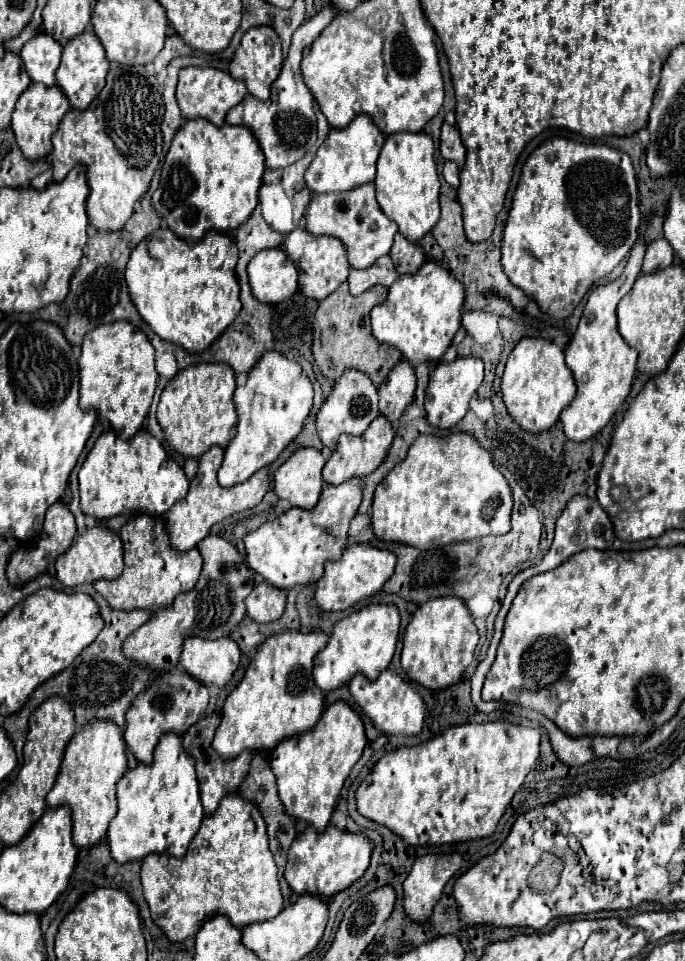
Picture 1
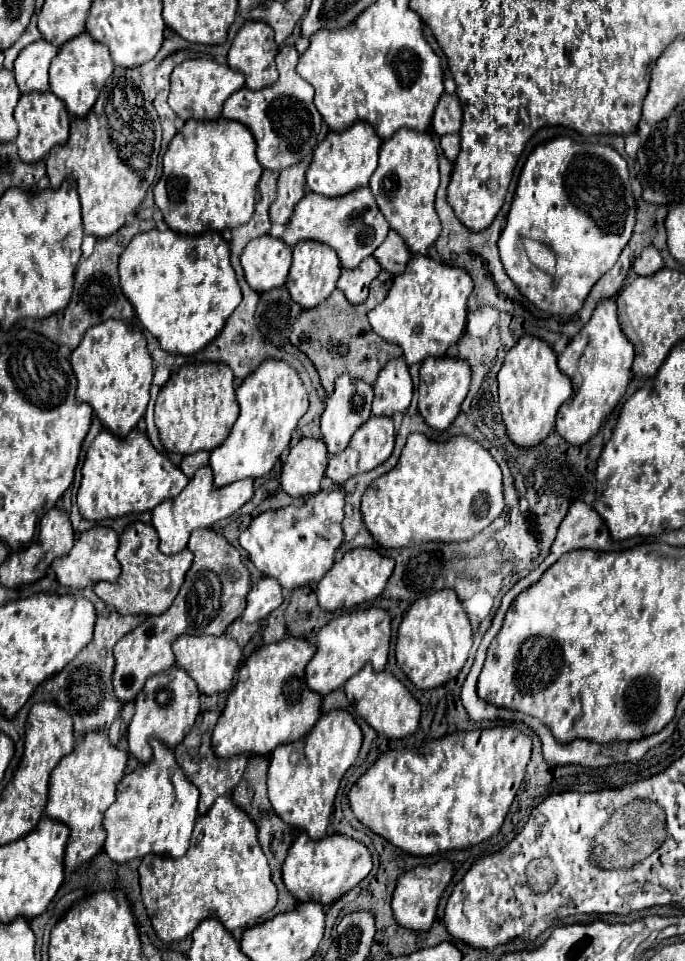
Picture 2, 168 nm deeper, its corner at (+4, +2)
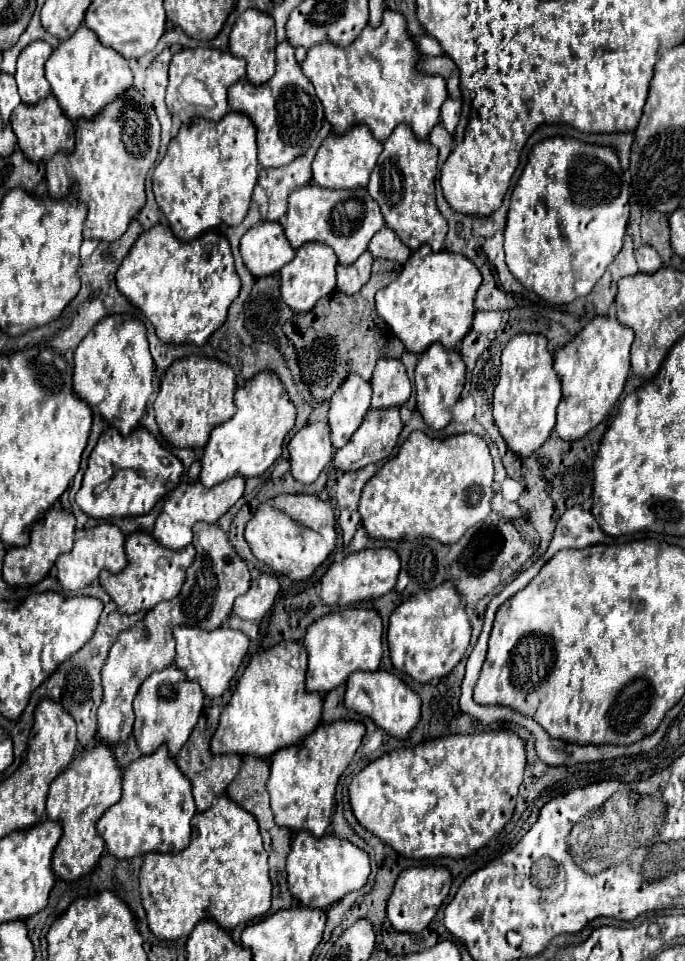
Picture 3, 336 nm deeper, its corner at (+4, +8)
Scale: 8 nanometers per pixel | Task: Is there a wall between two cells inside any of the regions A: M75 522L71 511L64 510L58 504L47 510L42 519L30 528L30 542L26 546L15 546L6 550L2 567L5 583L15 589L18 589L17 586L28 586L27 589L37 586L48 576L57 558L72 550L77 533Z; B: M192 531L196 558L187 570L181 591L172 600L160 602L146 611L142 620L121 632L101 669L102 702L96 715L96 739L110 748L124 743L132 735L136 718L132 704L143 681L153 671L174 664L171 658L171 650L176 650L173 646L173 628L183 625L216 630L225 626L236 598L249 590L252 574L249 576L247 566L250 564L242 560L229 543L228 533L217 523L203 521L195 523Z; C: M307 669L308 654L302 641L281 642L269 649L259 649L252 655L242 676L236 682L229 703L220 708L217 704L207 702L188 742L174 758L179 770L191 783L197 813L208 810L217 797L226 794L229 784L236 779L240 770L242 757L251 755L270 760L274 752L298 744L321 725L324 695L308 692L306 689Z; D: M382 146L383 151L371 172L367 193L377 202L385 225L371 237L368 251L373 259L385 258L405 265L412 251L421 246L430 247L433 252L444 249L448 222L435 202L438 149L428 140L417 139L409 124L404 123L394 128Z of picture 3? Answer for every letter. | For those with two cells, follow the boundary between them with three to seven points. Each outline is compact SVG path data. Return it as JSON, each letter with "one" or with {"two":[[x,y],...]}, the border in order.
{"A":"one","B":"one","C":{"two":[[222,708],[209,741],[209,748],[214,753],[238,753],[241,757]]},"D":{"two":[[385,225],[399,238],[412,250]]}}

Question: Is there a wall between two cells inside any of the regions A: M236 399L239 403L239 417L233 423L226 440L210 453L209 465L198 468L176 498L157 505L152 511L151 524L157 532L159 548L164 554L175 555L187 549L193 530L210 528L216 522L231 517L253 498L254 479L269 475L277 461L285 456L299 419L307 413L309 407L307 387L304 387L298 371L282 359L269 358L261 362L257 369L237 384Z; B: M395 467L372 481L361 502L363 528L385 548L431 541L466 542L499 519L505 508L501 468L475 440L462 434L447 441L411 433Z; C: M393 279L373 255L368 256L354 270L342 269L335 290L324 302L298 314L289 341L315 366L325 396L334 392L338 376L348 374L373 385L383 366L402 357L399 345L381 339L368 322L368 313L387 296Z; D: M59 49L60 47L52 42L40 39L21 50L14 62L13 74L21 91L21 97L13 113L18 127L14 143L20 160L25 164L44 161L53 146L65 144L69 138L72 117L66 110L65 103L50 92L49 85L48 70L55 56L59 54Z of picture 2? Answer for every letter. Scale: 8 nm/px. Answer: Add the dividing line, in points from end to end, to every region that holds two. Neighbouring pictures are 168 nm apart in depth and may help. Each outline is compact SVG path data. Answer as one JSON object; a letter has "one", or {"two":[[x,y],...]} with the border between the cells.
{"A":{"two":[[208,466],[212,472],[212,481],[217,487],[242,477],[253,479]]},"B":"one","C":{"two":[[382,270],[370,282],[367,296],[359,303],[351,303],[335,287]]},"D":{"two":[[49,91],[35,92],[21,93]]}}

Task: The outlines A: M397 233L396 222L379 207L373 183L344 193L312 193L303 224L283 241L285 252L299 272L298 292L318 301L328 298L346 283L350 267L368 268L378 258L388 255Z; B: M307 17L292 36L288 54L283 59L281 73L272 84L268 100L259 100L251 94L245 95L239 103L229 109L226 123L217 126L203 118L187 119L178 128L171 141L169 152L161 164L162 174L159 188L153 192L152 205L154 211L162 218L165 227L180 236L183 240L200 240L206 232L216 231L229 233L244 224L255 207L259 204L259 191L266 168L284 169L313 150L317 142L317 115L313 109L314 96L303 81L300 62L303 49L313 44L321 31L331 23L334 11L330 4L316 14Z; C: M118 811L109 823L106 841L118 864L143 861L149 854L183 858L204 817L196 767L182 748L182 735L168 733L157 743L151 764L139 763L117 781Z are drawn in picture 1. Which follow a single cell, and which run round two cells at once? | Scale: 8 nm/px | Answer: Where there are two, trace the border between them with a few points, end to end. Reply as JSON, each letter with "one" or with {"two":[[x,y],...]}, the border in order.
{"A":{"two":[[302,224],[306,231],[315,235],[326,234],[335,237],[342,244],[350,266]]},"B":{"two":[[226,123],[242,125],[253,134],[263,154],[263,163],[266,167]]},"C":"one"}

